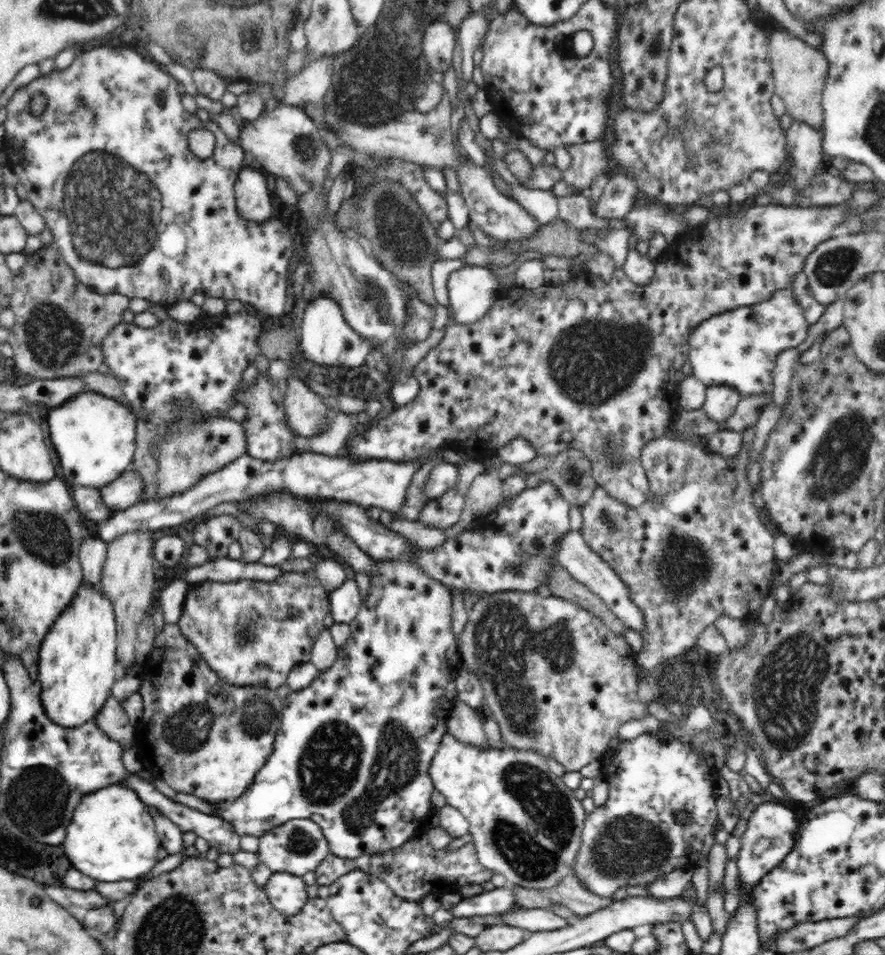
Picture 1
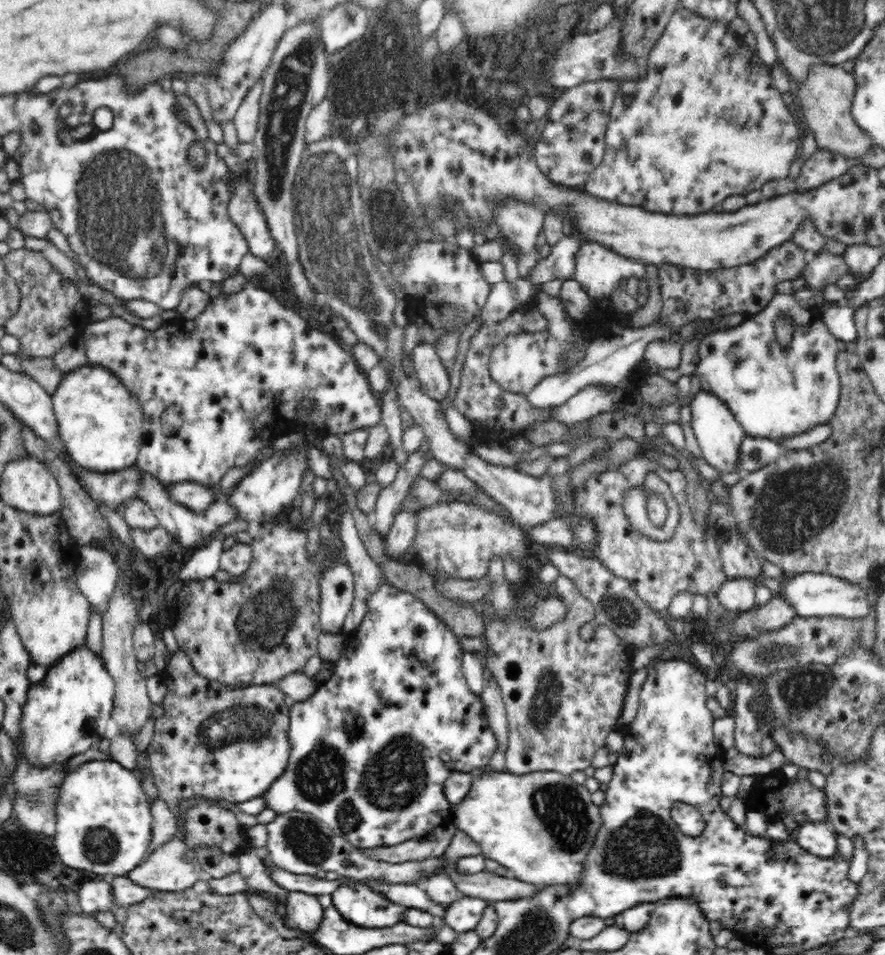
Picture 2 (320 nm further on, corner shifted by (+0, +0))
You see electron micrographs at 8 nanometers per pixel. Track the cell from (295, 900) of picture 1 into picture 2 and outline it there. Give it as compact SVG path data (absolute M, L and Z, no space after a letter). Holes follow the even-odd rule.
M294 891L289 892L288 900L283 905L283 914L288 924L300 929L309 938L313 938L323 919L325 908L318 899L318 895Z

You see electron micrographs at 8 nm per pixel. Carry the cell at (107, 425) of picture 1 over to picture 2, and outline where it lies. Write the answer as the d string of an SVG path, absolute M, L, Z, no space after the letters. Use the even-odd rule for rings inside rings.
M87 363L65 373L51 397L58 434L74 462L83 470L104 475L136 463L143 412L136 396L106 367Z

